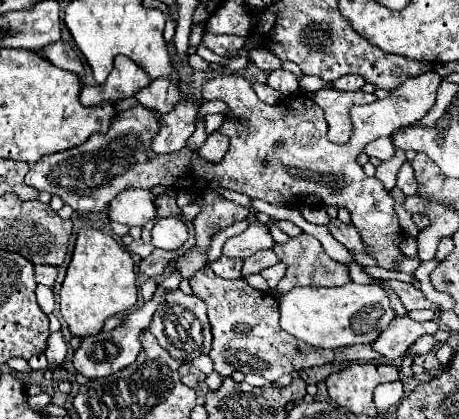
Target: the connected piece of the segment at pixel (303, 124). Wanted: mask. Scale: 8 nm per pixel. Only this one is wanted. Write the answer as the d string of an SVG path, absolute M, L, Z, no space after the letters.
M220 72L214 78L210 78L204 88L202 88L202 98L204 100L222 100L228 106L228 112L224 114L226 122L218 128L220 134L226 134L230 138L230 148L226 152L226 156L220 162L208 162L198 154L198 148L182 148L176 154L156 154L152 152L152 136L156 136L158 132L158 124L162 124L162 116L156 111L149 110L136 104L134 108L120 112L110 130L106 134L92 134L84 144L72 148L72 150L64 150L64 152L56 152L56 154L48 154L44 156L40 162L36 162L30 172L26 174L26 184L36 188L36 190L44 190L50 194L56 194L62 198L64 204L72 206L78 212L102 212L108 208L108 204L118 196L118 192L126 190L126 188L152 188L152 186L170 186L176 190L186 190L192 194L192 202L200 206L198 216L192 220L194 230L196 230L196 244L186 250L182 256L174 258L170 262L170 268L180 272L180 276L184 280L190 280L198 270L206 268L208 262L208 244L210 238L216 230L226 228L238 220L244 220L248 216L248 210L244 206L238 206L230 200L210 200L214 196L220 196L220 190L234 190L240 194L246 194L250 200L264 200L270 204L288 204L288 202L300 202L300 204L338 204L348 208L352 222L360 228L360 236L366 244L366 252L368 256L378 260L378 266L382 268L394 268L396 260L402 256L400 252L400 238L396 236L396 232L400 230L398 224L398 216L394 210L394 198L388 196L388 192L384 190L382 182L376 178L368 178L360 164L356 162L356 156L360 152L364 152L366 144L384 138L384 136L392 136L392 132L396 132L398 128L404 126L412 126L416 124L434 104L436 100L436 90L440 84L440 74L438 72L424 72L418 78L408 78L400 88L392 90L388 98L384 100L376 100L372 104L354 105L350 108L350 118L353 125L353 134L348 144L332 144L326 138L326 120L324 120L324 110L308 96L308 94L290 94L284 96L278 104L268 106L262 100L258 100L258 96L254 94L252 86L248 80L244 80L238 74L230 74L230 72Z

